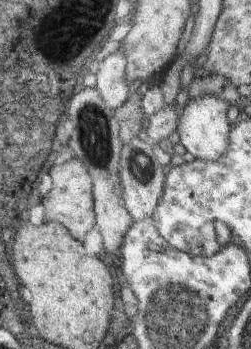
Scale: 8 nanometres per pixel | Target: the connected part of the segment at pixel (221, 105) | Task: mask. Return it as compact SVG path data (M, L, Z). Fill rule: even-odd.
M206 94L188 100L176 125L180 143L193 157L200 160L218 161L218 157L229 145L229 132L232 125L227 120L230 104L217 94Z

